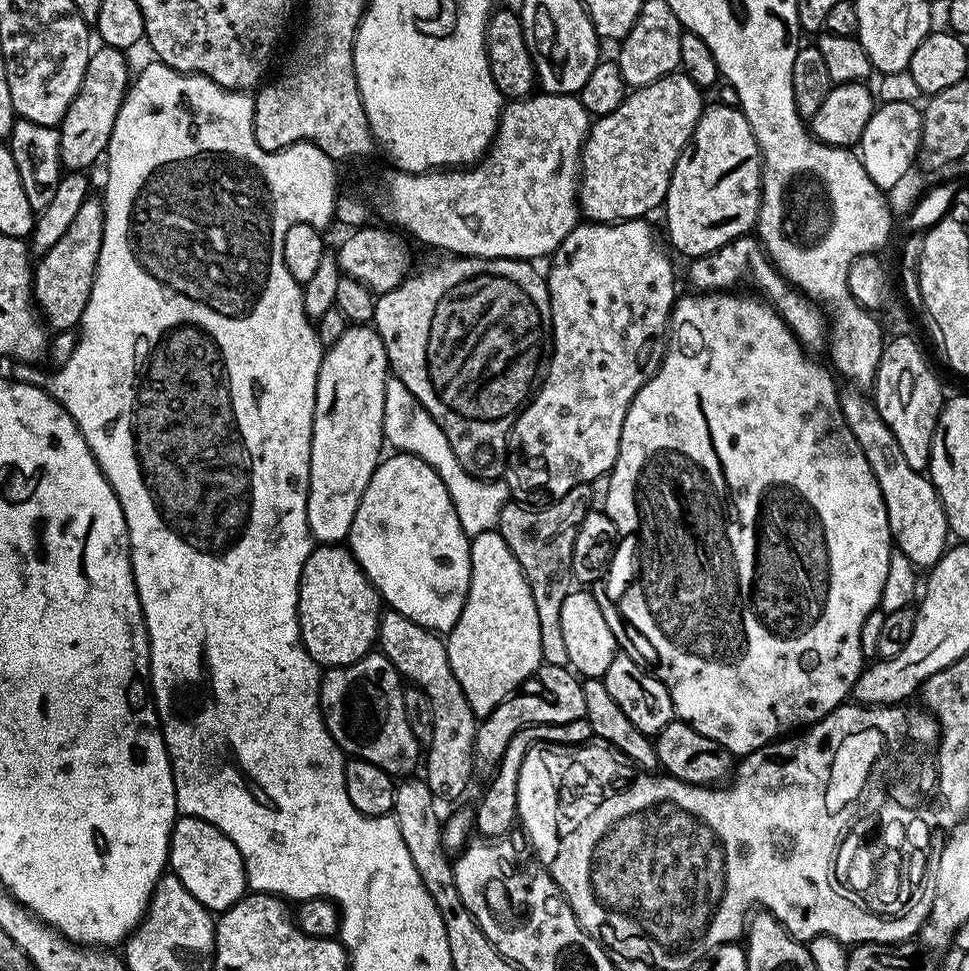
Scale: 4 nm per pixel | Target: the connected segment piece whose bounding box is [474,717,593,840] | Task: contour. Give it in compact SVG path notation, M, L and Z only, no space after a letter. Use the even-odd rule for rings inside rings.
M587 717L580 718L576 721L570 723L562 723L561 725L530 725L519 732L513 734L504 750L504 754L498 763L493 776L489 779L490 784L487 786L479 806L475 807L474 810L474 826L477 833L484 837L485 839L503 839L507 837L511 832L509 832L513 826L517 823L517 782L518 782L518 770L521 769L521 764L524 761L526 753L528 753L529 748L535 742L553 742L558 744L583 744L589 743L593 739L593 727L590 726L590 722Z

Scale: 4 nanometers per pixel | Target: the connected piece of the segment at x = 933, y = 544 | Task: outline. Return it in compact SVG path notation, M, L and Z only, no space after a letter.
M851 391L841 395L842 414L858 446L862 446L862 454L866 454L870 470L874 470L874 478L878 478L878 490L882 490L882 502L886 502L886 518L895 551L904 555L917 569L931 570L942 559L950 544L948 519L940 495L925 473L913 470L906 463L898 441L894 434L890 434L890 426L882 422L875 403L869 397L867 400L863 391Z

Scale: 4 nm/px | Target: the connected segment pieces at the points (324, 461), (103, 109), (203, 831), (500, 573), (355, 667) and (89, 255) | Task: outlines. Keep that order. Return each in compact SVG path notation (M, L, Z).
M348 326L345 327L342 338L338 342L327 345L324 360L320 363L318 370L318 386L316 387L316 401L314 402L314 414L312 415L312 441L310 442L310 486L306 498L306 522L310 526L310 534L317 545L338 544L347 541L350 534L350 526L354 522L354 514L358 514L358 506L362 502L362 494L374 474L374 470L380 465L382 453L386 448L384 438L384 403L386 402L386 386L390 379L388 367L388 355L382 338L376 333L372 326Z
M100 46L97 49L89 55L82 86L58 125L60 163L69 172L84 172L99 156L101 159L107 153L116 116L130 87L128 60L124 57L127 55L119 48Z
M181 815L177 819L168 845L168 863L171 875L177 876L182 886L213 914L225 912L245 895L244 859L238 846L234 846L222 830L196 816Z
M500 531L483 532L471 537L470 543L472 577L468 597L458 622L447 633L446 643L450 670L458 678L472 713L483 718L512 696L523 680L533 679L542 664L542 642L530 586Z
M369 654L353 664L329 668L320 681L320 710L324 714L324 724L340 751L357 760L374 762L374 766L382 766L382 770L394 778L415 773L412 771L416 768L416 759L422 756L422 746L414 734L410 734L410 722L406 722L404 689L400 672L382 654Z
M89 198L82 202L78 215L70 221L70 227L62 238L50 246L35 261L32 274L32 295L39 315L56 332L75 329L86 310L90 290L94 286L98 254L104 233L104 206L99 199Z

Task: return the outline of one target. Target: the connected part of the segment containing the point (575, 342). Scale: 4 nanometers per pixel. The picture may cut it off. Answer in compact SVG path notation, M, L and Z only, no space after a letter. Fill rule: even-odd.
M647 219L621 220L614 224L598 224L595 222L580 222L567 238L559 244L550 257L552 269L546 272L548 293L550 294L550 306L552 307L552 326L550 329L550 355L548 360L548 373L540 384L540 389L525 403L512 424L512 433L508 435L508 467L512 472L511 479L521 484L528 492L549 492L549 497L559 498L565 496L568 491L579 484L591 485L592 480L607 477L612 471L614 462L618 458L620 439L622 438L622 426L626 422L626 410L630 410L630 402L638 394L638 390L644 385L646 371L644 372L644 360L651 366L659 365L665 351L665 337L670 332L672 319L672 306L678 299L676 292L676 272L672 269L672 260L668 257L669 249L660 245L654 229L648 225Z

